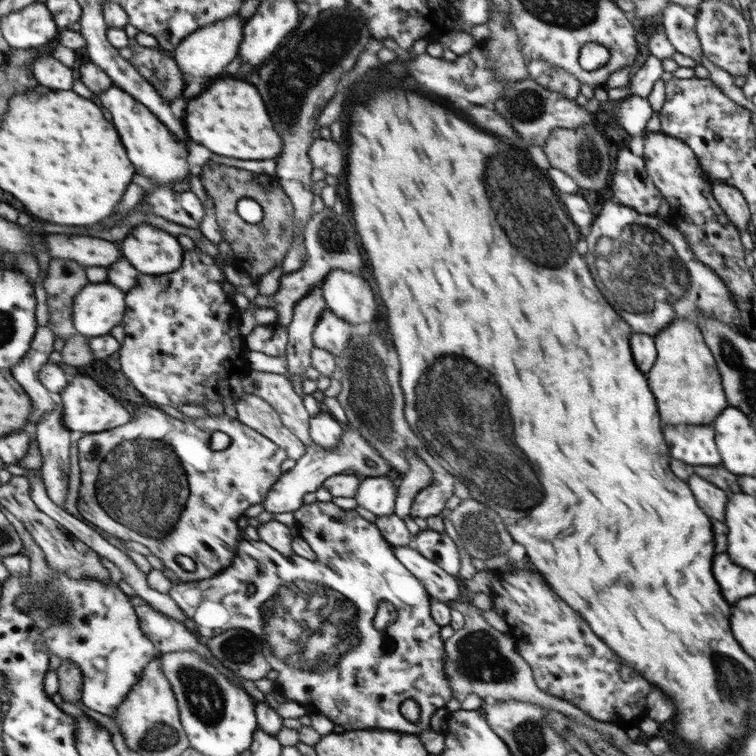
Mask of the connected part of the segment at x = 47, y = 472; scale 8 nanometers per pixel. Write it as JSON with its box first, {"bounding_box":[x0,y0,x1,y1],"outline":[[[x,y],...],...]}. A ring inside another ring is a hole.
{"bounding_box":[36,402,71,509],"outline":[[[61,402],[48,412],[36,426],[37,441],[44,458],[41,474],[48,496],[65,509],[65,500],[71,480],[71,432],[64,423],[64,406]]]}

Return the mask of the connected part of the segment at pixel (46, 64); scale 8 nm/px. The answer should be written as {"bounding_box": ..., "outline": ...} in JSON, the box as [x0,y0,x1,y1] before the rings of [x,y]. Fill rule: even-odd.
{"bounding_box":[32,55,73,90],"outline":[[[42,55],[32,62],[33,74],[43,86],[57,90],[73,90],[73,70],[63,62],[53,58],[53,55]]]}

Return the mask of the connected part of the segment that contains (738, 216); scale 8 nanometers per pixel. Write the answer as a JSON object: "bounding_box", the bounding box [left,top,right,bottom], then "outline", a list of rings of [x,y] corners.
{"bounding_box":[711,182,750,230],"outline":[[[713,182],[711,185],[712,196],[716,203],[727,215],[728,219],[741,230],[745,229],[749,222],[750,212],[746,201],[736,188],[723,184],[722,182]]]}

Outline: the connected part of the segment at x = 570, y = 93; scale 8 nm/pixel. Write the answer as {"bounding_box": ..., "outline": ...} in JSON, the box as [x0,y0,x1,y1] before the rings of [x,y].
{"bounding_box":[526,60,580,99],"outline":[[[529,60],[526,69],[528,79],[545,89],[553,90],[569,99],[575,99],[580,92],[579,82],[573,76],[556,66],[550,66],[548,62]]]}

